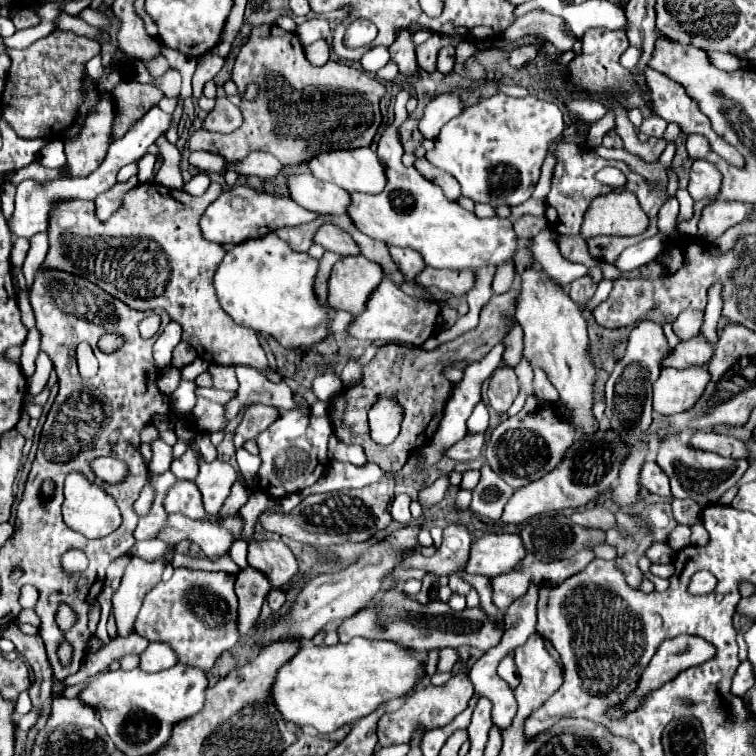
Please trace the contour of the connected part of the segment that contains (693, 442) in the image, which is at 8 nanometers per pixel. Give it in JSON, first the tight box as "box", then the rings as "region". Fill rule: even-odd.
{"box":[689,432,749,458],"region":[[[695,432],[689,440],[689,446],[695,446],[697,450],[717,452],[721,456],[733,456],[733,458],[749,458],[747,448],[741,440],[733,438],[731,434],[713,434],[713,432]]]}

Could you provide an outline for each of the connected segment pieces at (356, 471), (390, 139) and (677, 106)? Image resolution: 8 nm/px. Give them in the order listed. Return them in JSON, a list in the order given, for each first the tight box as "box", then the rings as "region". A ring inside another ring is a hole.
[{"box":[299,462,385,496],"region":[[[333,462],[325,470],[323,478],[315,484],[309,486],[307,490],[301,490],[299,496],[309,496],[309,494],[321,494],[321,492],[333,492],[333,490],[347,490],[347,488],[363,488],[371,482],[377,482],[385,472],[377,468],[375,464],[365,464],[365,466],[355,466],[355,464],[345,464],[345,462]]]},{"box":[347,124,517,270],"region":[[[397,124],[383,132],[377,146],[377,156],[387,170],[387,186],[381,194],[351,194],[347,214],[357,230],[391,246],[409,246],[423,256],[427,266],[433,268],[475,270],[479,266],[499,266],[505,260],[511,260],[517,248],[517,236],[511,220],[477,218],[457,202],[447,200],[441,188],[423,178],[415,167],[403,166],[403,146],[397,140]]]},{"box":[645,68,745,168],"region":[[[647,68],[647,70],[645,70],[645,78],[647,78],[647,88],[651,90],[651,112],[653,112],[653,114],[661,116],[661,118],[667,120],[667,122],[677,122],[685,134],[703,134],[703,136],[709,140],[711,148],[713,148],[721,158],[725,158],[729,164],[733,164],[733,166],[737,166],[737,168],[741,168],[741,166],[745,164],[743,156],[741,156],[731,144],[723,142],[723,138],[719,138],[719,134],[715,134],[715,132],[711,130],[709,118],[699,110],[697,102],[687,96],[687,92],[683,90],[683,86],[679,86],[677,82],[673,82],[671,78],[667,78],[665,74],[661,74],[661,72],[653,70],[653,68]]]}]

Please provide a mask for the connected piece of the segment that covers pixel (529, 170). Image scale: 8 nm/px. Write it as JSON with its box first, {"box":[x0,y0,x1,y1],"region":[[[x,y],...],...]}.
{"box":[425,94,563,206],"region":[[[495,94],[471,108],[467,108],[463,114],[447,122],[441,130],[441,134],[435,140],[435,148],[425,154],[425,158],[449,172],[463,188],[463,196],[475,200],[477,204],[491,204],[491,206],[519,206],[523,204],[535,190],[535,184],[541,174],[541,164],[547,156],[547,146],[551,140],[559,138],[563,132],[563,112],[557,104],[525,96],[525,98],[511,98],[505,94]]]}

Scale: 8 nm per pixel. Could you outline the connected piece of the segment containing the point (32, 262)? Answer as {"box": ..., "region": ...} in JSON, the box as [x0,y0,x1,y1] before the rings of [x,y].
{"box":[23,232,49,289],"region":[[[41,232],[41,234],[35,234],[31,238],[31,248],[29,248],[29,254],[25,258],[25,264],[23,264],[23,274],[25,274],[26,289],[31,288],[31,282],[33,282],[33,276],[35,276],[35,270],[39,268],[39,264],[45,260],[47,256],[47,250],[49,250],[49,242],[47,242],[47,232]]]}

